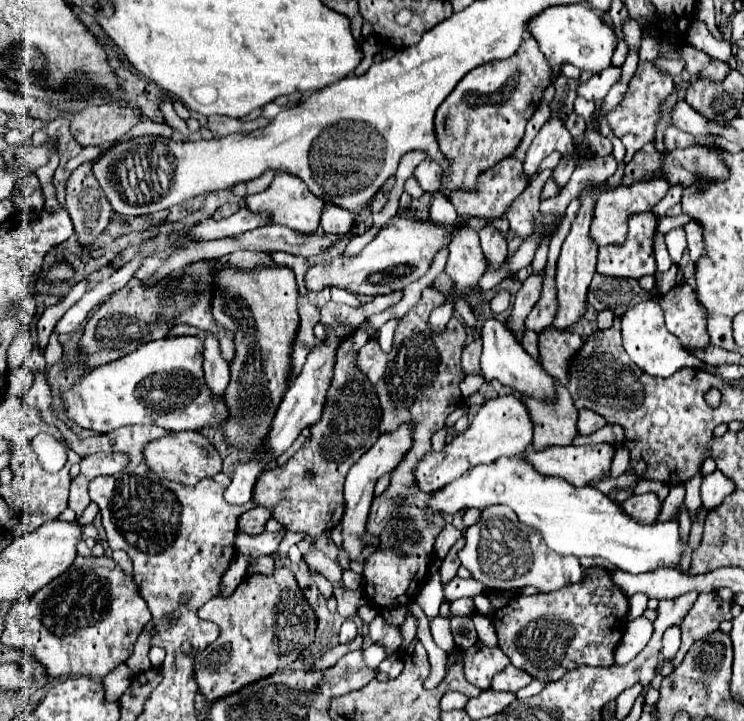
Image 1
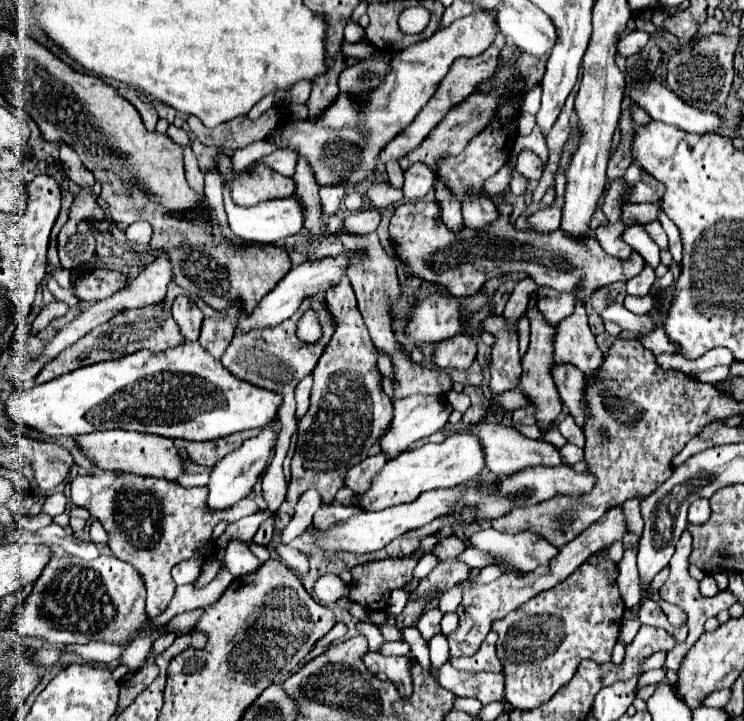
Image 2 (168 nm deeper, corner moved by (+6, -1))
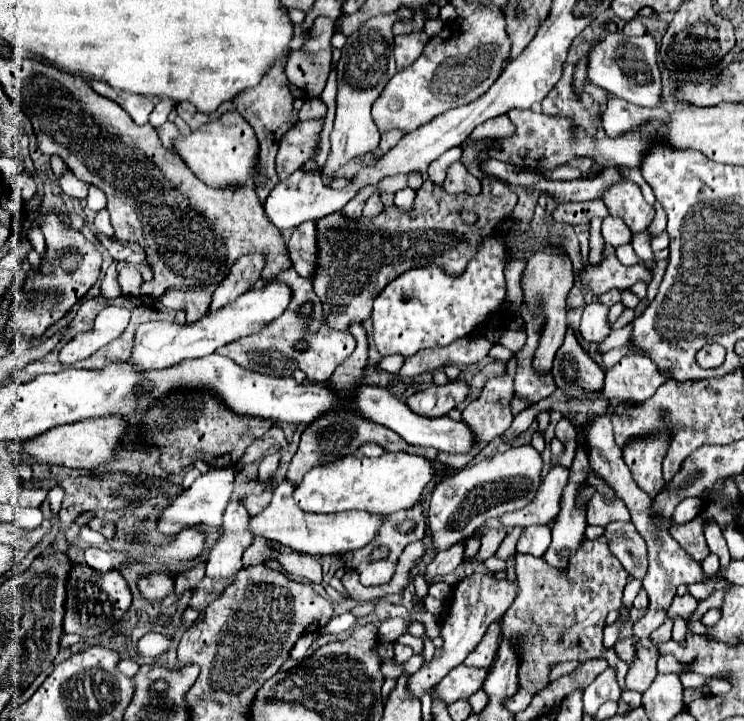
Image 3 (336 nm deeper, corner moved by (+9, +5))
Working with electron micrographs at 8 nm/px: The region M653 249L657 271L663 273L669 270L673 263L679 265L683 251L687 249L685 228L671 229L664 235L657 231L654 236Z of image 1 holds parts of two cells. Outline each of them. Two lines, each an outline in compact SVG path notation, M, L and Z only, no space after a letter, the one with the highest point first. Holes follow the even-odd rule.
M684 227L671 229L670 232L664 234L667 251L671 255L671 260L679 265L683 256L683 251L687 249L687 240Z
M657 231L654 236L653 249L656 258L657 271L661 273L669 270L673 266L671 255L667 251L665 236Z

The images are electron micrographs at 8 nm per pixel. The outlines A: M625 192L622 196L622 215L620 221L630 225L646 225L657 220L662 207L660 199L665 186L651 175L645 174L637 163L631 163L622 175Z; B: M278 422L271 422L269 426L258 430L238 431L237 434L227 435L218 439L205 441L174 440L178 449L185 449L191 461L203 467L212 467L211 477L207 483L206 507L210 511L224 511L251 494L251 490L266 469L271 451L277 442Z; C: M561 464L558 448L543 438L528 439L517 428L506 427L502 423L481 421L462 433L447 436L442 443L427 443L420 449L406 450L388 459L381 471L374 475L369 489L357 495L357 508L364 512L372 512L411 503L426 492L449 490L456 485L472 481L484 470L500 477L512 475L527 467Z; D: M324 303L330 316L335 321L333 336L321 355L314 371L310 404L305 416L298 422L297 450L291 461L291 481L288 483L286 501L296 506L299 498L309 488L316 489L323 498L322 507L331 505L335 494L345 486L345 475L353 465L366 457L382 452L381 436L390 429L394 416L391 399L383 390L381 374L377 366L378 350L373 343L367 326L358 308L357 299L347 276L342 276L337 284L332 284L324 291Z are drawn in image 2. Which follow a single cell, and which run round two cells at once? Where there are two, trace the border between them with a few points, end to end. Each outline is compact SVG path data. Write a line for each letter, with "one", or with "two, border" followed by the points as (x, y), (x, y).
A: two, border (658, 203), (626, 202), (624, 204)
B: two, border (261, 429), (258, 434), (247, 438), (235, 450), (225, 454), (212, 467)
C: two, border (461, 433), (469, 433), (477, 437), (483, 455), (484, 469)
D: one

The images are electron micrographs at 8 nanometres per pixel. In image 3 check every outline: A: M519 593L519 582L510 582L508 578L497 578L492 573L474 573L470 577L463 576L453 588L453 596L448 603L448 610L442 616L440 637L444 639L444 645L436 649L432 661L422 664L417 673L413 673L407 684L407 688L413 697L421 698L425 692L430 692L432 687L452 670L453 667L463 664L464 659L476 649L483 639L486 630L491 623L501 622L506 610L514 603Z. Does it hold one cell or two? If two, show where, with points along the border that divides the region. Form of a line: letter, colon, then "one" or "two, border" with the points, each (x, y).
A: one

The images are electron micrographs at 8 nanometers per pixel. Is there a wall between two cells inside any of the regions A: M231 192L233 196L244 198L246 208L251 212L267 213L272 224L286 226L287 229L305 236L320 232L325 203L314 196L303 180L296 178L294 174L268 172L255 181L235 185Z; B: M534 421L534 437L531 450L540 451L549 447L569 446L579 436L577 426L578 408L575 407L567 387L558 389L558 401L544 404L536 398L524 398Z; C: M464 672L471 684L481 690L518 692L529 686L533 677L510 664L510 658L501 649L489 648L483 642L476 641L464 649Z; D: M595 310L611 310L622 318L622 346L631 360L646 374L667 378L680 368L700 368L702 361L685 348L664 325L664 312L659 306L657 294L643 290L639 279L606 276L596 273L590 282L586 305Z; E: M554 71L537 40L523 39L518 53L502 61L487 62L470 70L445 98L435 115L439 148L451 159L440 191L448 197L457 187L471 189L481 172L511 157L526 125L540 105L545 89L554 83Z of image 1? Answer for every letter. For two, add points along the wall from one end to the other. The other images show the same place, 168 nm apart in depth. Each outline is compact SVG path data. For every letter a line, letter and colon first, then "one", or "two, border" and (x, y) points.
A: two, border (276, 173), (265, 189), (247, 195), (244, 198)
B: one
C: two, border (509, 664), (491, 679), (490, 688)
D: two, border (656, 299), (640, 301), (620, 315)
E: one

